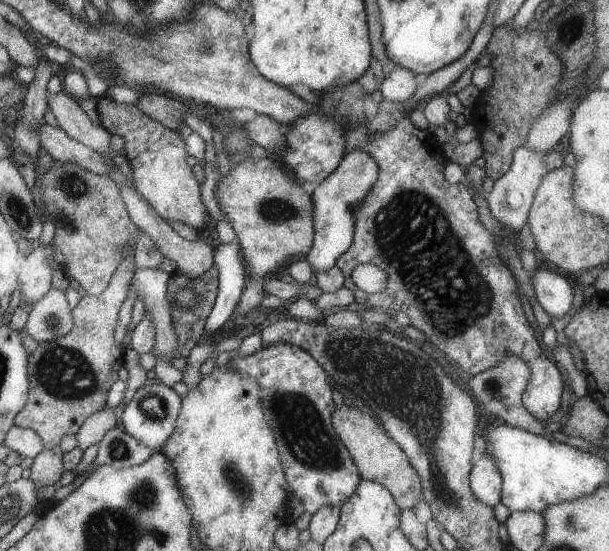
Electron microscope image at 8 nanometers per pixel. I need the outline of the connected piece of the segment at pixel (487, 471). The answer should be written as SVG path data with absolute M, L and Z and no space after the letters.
M485 447L471 474L471 489L475 497L489 507L502 502L503 475Z

